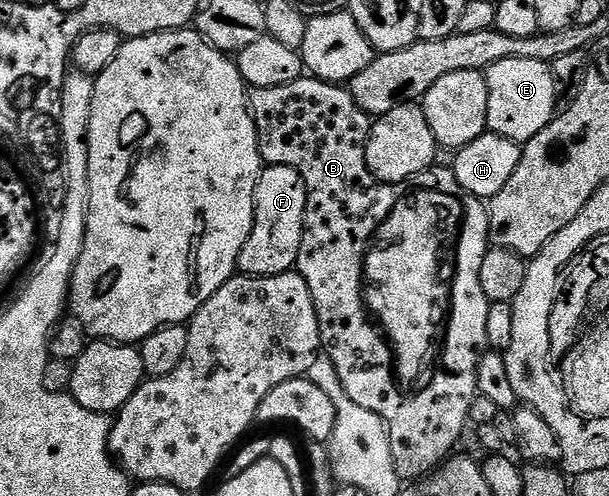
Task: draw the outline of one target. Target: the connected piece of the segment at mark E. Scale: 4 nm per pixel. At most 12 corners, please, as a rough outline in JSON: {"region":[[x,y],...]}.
{"region":[[548,62],[485,70],[487,128],[525,143],[557,116]]}

